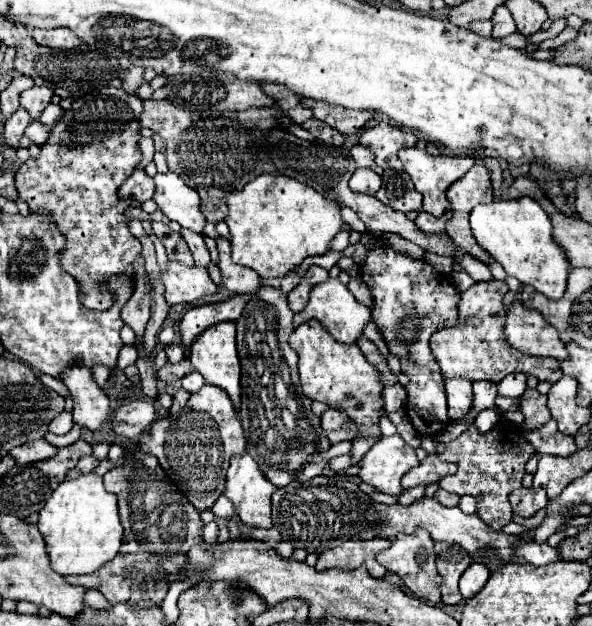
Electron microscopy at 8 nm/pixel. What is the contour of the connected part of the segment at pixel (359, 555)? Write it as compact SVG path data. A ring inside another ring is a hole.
M382 538L374 540L346 540L340 546L326 550L318 556L316 570L330 570L330 568L358 568L362 564L368 566L368 572L376 578L386 574L386 568L376 562L378 552L388 548L390 542Z

